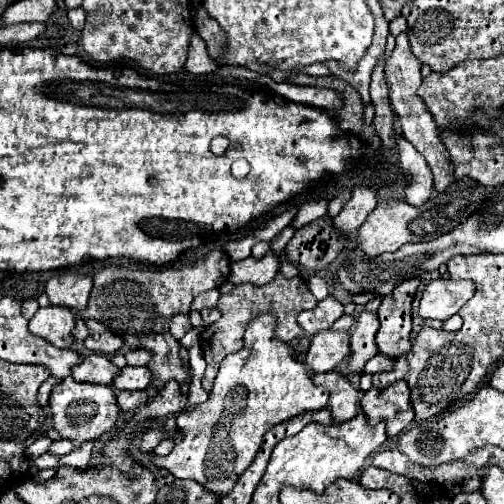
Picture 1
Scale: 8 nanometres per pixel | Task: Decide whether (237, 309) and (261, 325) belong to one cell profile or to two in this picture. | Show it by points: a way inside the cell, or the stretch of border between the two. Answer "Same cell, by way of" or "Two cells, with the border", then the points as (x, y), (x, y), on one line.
Two cells, with the border (212, 388), (222, 360), (228, 354), (233, 354), (242, 348), (246, 326), (256, 316), (267, 313), (276, 316), (276, 334), (280, 340), (289, 343)

